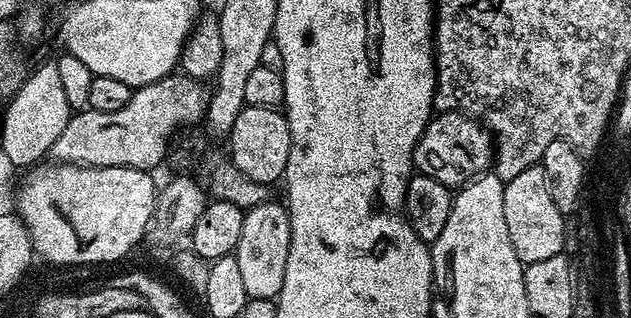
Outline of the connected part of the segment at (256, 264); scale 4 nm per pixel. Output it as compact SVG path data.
M274 199L262 201L246 210L241 223L241 239L237 239L234 257L237 259L243 278L245 291L250 299L275 299L281 291L281 283L285 283L285 263L289 259L289 243L291 242L291 224L287 214L286 204L279 205Z

